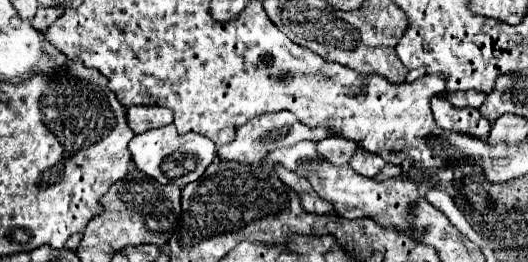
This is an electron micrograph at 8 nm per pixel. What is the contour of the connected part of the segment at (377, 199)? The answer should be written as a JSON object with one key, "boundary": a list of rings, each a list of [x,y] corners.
{"boundary":[[[299,142],[297,146],[283,148],[283,150],[273,150],[267,156],[267,162],[263,162],[263,168],[273,170],[273,164],[281,164],[287,170],[305,176],[313,190],[317,192],[319,198],[333,202],[333,210],[337,216],[347,218],[347,220],[357,220],[357,218],[371,218],[383,228],[395,228],[399,232],[413,232],[415,230],[415,214],[413,208],[419,198],[425,198],[435,184],[431,180],[415,182],[415,180],[385,180],[379,182],[375,178],[367,178],[357,174],[349,164],[343,166],[333,166],[327,162],[315,148],[315,142]]]}

